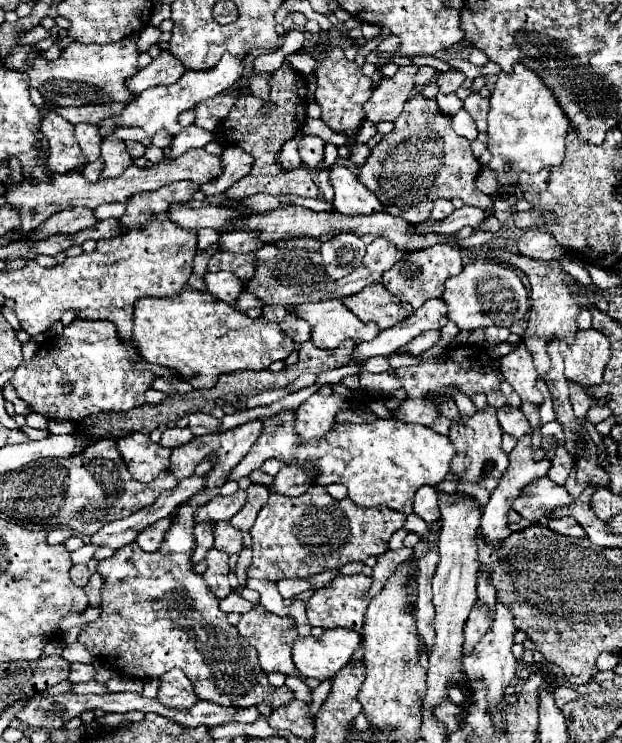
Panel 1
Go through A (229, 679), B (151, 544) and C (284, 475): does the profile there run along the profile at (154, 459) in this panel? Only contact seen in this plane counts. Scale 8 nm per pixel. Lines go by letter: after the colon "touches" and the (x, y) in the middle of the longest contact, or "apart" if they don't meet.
A: touches (170, 460)
B: apart
C: apart

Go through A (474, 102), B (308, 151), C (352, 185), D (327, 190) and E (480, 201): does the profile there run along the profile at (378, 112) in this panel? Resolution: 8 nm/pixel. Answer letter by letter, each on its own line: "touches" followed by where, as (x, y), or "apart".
A: apart
B: apart
C: apart
D: apart
E: touches (403, 107)

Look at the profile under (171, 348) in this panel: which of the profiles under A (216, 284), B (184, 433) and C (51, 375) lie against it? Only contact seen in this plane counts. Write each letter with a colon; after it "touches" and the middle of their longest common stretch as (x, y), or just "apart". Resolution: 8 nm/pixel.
A: touches (213, 295)
B: apart
C: touches (137, 350)

